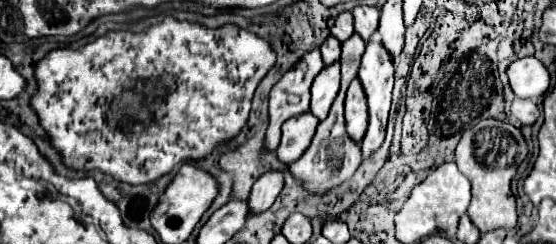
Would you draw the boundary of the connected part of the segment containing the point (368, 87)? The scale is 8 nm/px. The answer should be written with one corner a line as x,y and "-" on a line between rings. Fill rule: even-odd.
369,41
361,67
359,67
359,81
363,85
363,91
367,97
367,107
369,107
369,127
361,141
361,151
363,151
363,157
371,157
385,141
385,127
387,127
387,115
389,115
391,91
393,91
393,59
379,41

